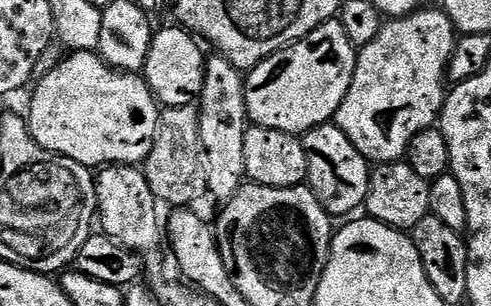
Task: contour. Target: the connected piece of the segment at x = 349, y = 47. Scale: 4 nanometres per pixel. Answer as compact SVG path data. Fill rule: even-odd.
M340 20L324 22L307 37L276 50L245 78L248 121L294 136L304 136L316 126L332 123L351 88L358 53Z

